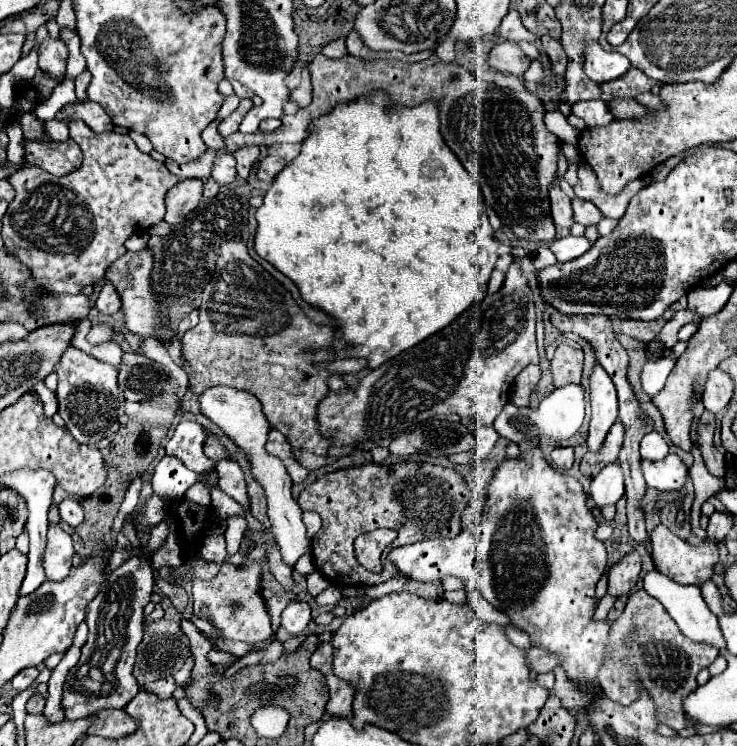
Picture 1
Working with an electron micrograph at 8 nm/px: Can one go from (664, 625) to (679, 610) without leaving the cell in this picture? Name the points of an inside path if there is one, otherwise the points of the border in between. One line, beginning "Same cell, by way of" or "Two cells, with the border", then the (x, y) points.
Two cells, with the border (654, 597), (661, 602), (661, 605), (665, 606), (667, 613), (675, 620), (681, 633), (690, 639)

